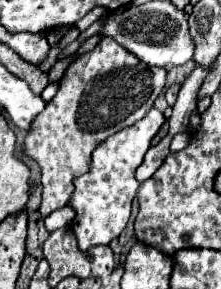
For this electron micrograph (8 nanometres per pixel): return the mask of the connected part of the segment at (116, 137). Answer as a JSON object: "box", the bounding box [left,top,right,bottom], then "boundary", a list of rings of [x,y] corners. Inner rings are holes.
{"box":[67,108,165,252],"boundary":[[[151,108],[139,122],[135,122],[129,128],[123,128],[121,132],[113,134],[103,144],[99,144],[93,152],[89,170],[77,176],[75,192],[71,194],[67,206],[75,210],[75,218],[69,228],[73,230],[81,252],[93,246],[101,246],[101,244],[105,246],[113,238],[119,238],[119,234],[123,232],[131,216],[133,198],[139,188],[135,170],[143,162],[143,156],[151,146],[151,138],[159,132],[163,122],[165,122],[163,112],[157,108]]]}

